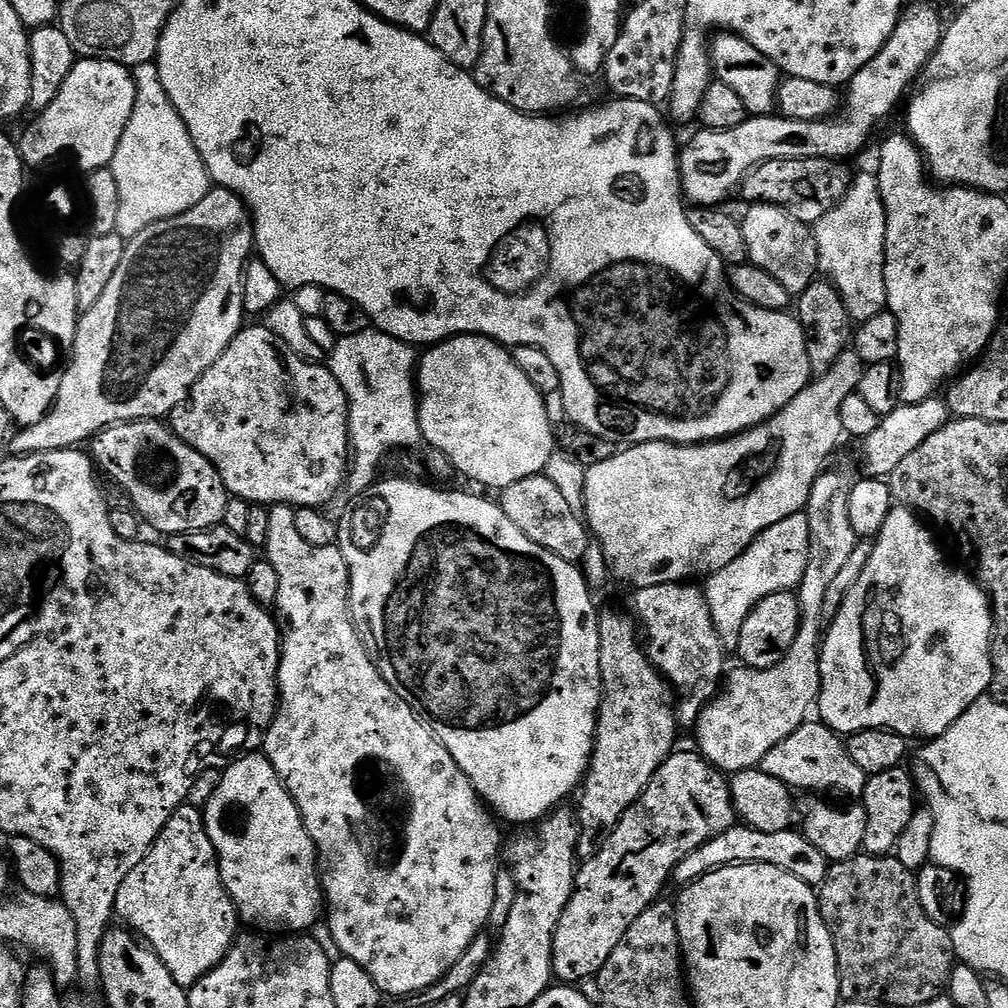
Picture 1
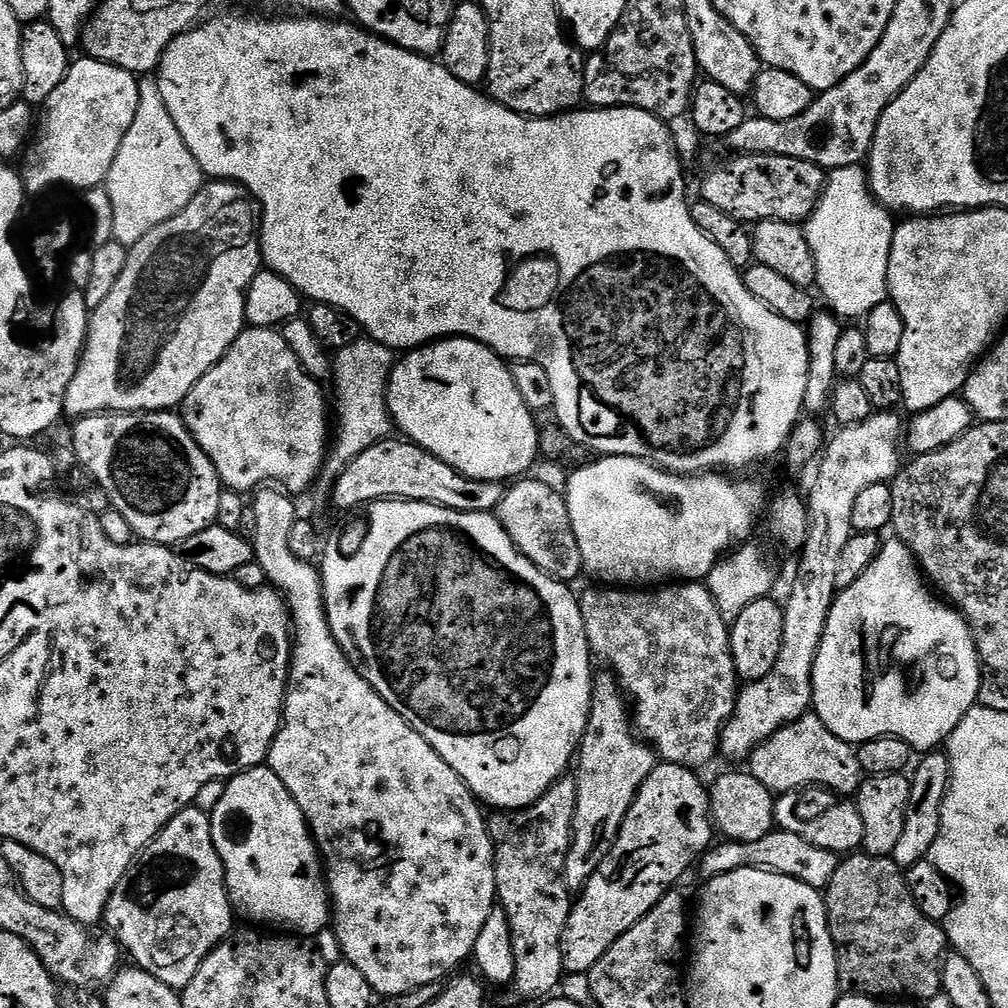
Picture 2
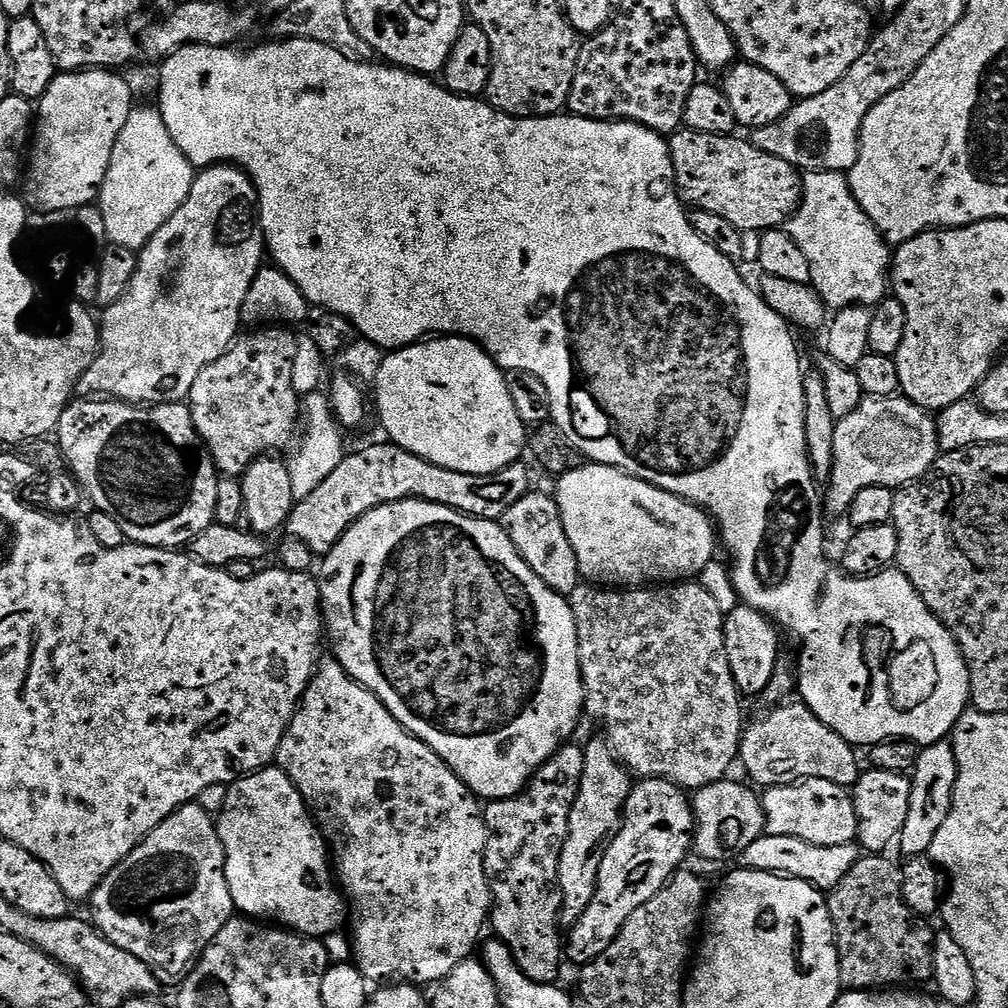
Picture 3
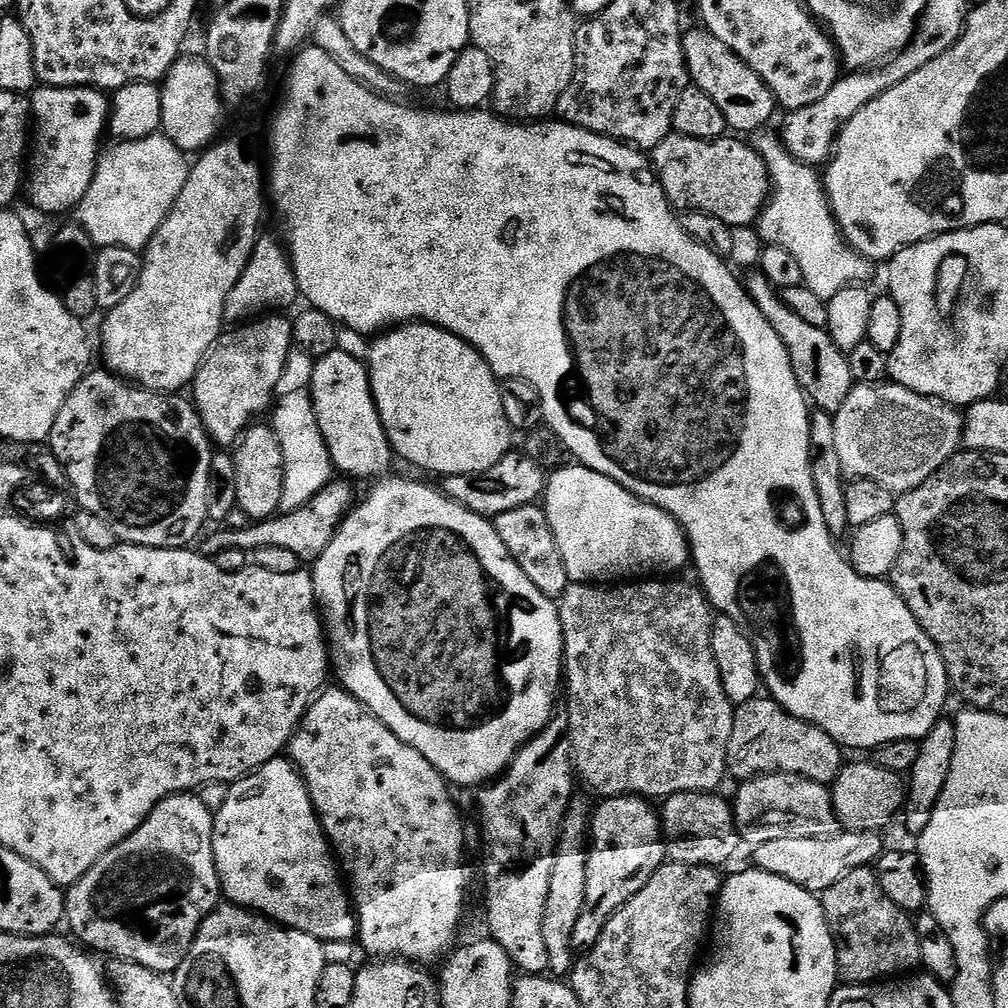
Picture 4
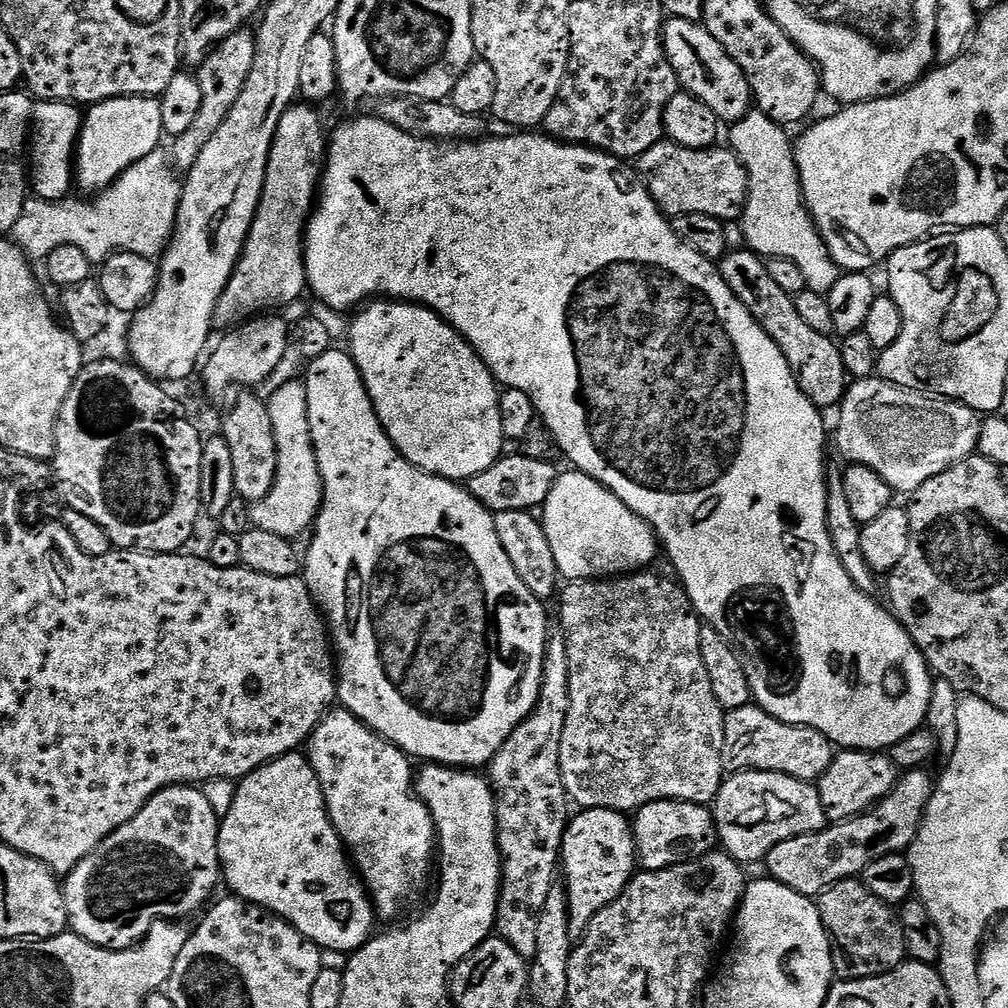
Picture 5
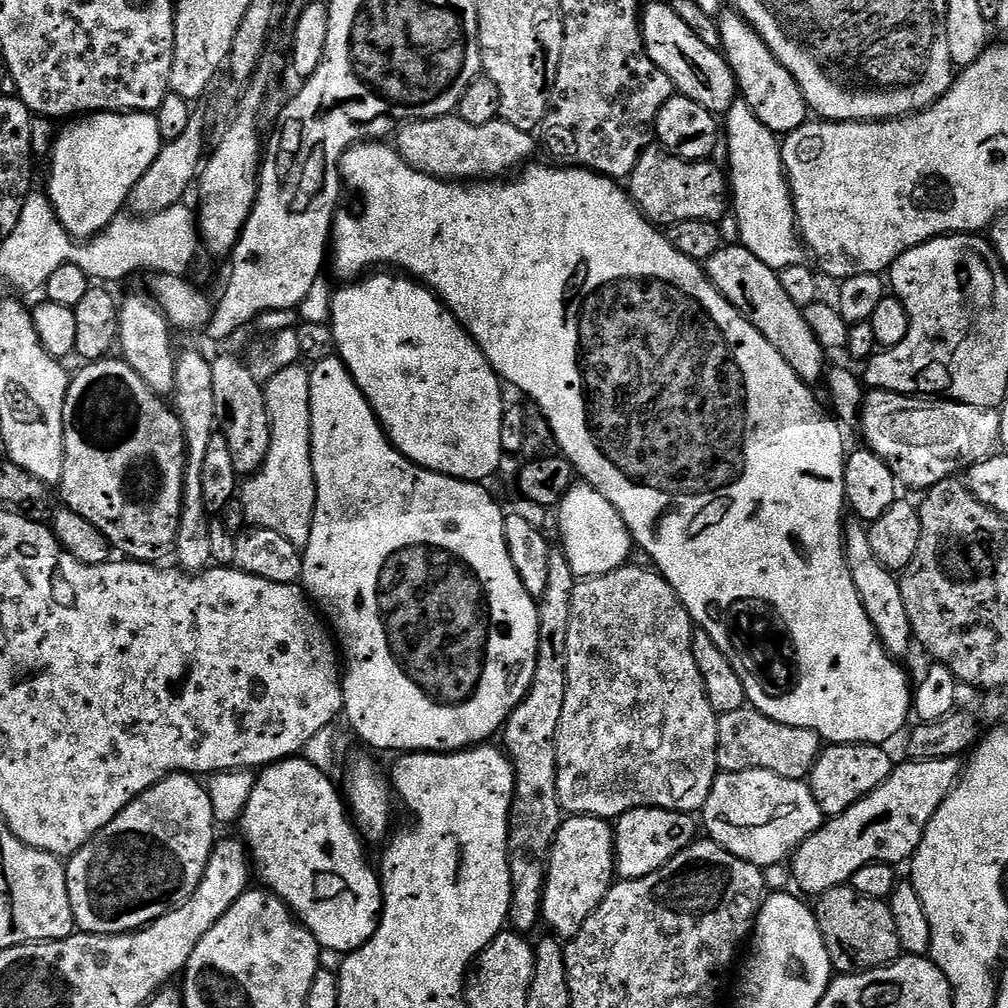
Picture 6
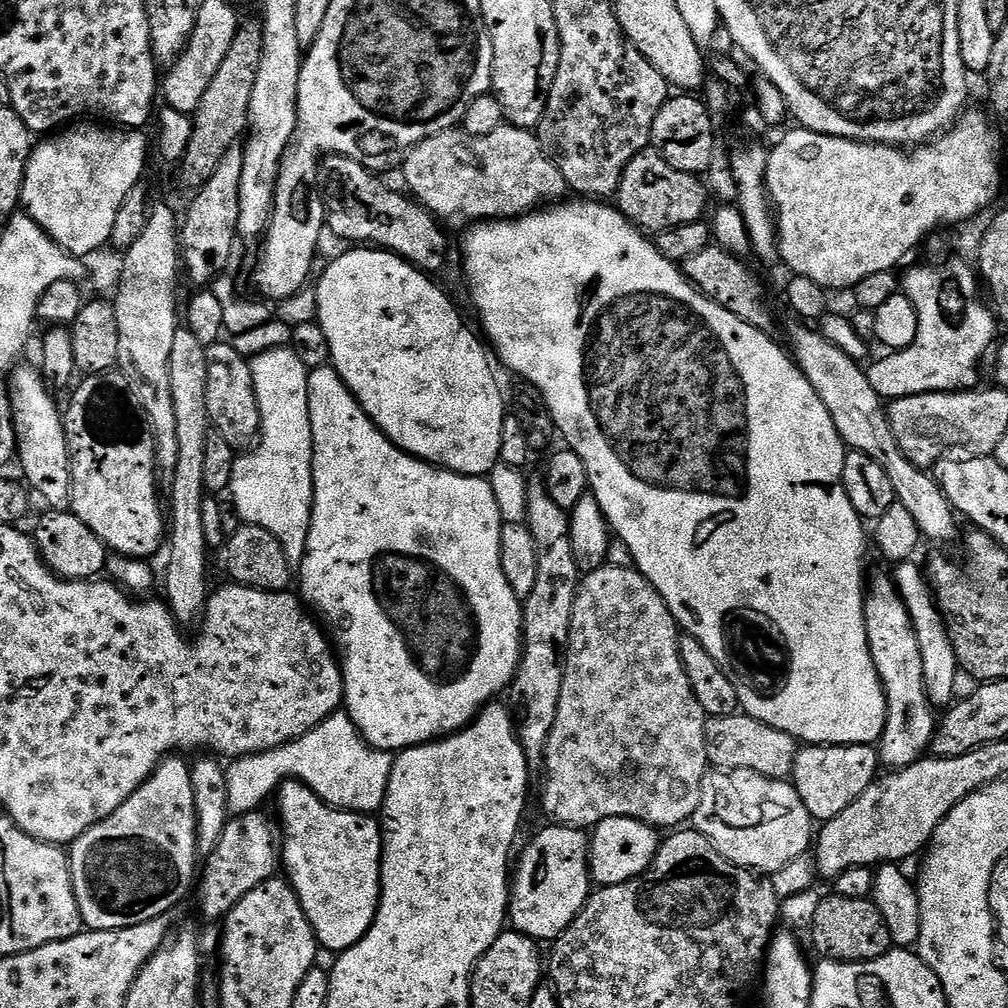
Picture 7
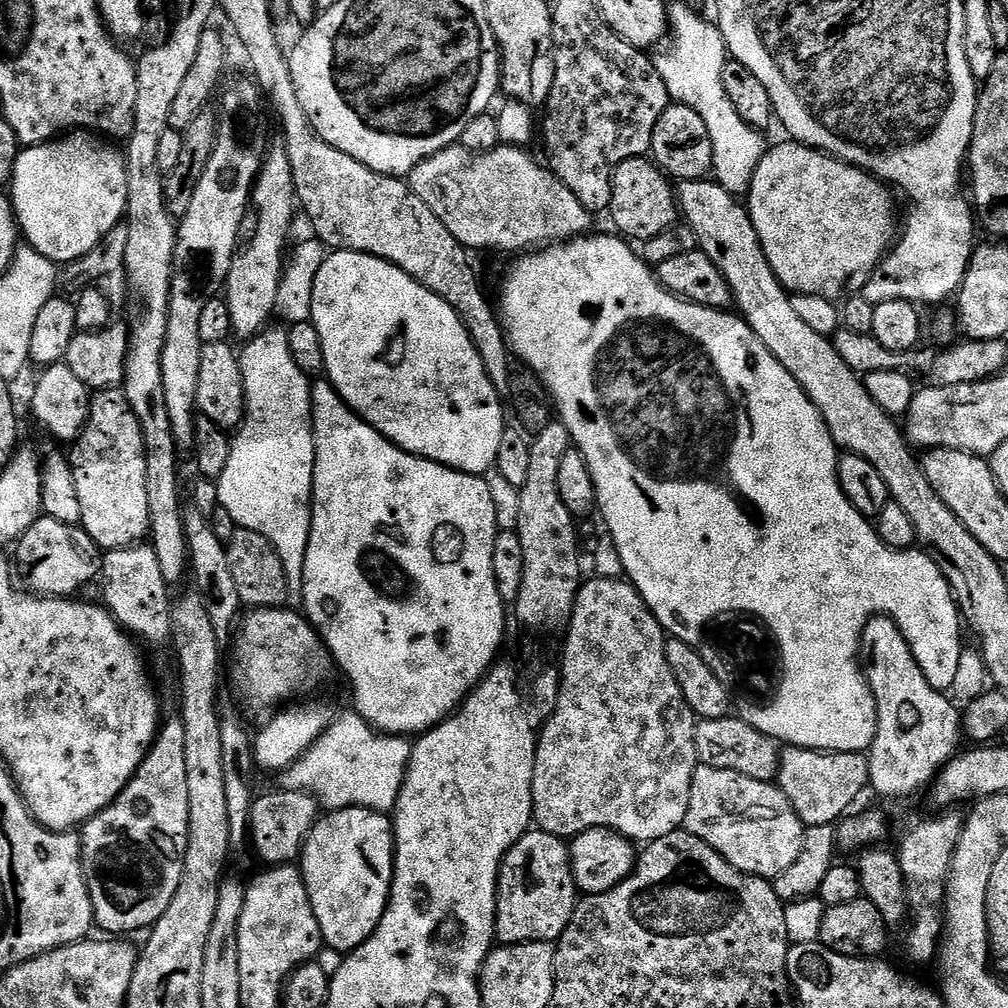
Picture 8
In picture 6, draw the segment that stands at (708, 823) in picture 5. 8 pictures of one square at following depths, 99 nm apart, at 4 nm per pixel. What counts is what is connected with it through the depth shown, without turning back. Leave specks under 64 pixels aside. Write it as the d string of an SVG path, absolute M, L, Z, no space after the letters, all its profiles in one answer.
M635 808L617 816L614 821L616 842L616 876L622 880L646 878L654 870L662 870L670 858L674 858L698 836L698 824L687 812L662 810L661 808Z

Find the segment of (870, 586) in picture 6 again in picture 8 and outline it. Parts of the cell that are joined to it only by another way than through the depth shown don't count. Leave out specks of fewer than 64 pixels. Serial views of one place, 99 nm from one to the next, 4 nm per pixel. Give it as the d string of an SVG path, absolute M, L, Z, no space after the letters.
M872 616L864 623L858 659L876 703L876 733L866 753L870 788L888 800L900 800L924 783L925 787L957 755L962 712L945 693L926 682L902 630L890 617Z

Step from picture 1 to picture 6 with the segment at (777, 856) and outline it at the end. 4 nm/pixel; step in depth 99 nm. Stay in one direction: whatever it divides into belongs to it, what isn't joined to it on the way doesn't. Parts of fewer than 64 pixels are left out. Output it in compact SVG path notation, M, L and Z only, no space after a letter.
M955 756L941 760L909 759L907 763L897 763L892 769L892 776L886 778L886 782L878 786L878 790L866 794L866 798L850 806L850 810L846 810L841 816L831 817L820 825L817 832L810 834L810 838L806 838L797 846L790 857L790 865L792 864L792 876L796 879L797 886L801 888L799 891L805 897L818 898L823 892L845 887L852 876L858 874L858 870L862 870L862 866L871 864L900 866L903 860L904 863L911 861L912 855L922 842L922 834L926 834L930 818L934 818L938 806L942 806L942 802L950 795L957 780L961 779L962 764Z

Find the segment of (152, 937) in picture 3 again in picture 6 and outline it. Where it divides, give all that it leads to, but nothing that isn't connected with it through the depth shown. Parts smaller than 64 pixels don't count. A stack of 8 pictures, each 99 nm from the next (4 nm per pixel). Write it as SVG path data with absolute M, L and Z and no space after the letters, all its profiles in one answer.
M177 774L158 781L67 861L70 906L81 933L120 936L123 932L138 932L191 898L202 882L206 862L210 862L212 847L218 839L218 825L214 810L210 810L208 789L196 780L199 779L192 774Z

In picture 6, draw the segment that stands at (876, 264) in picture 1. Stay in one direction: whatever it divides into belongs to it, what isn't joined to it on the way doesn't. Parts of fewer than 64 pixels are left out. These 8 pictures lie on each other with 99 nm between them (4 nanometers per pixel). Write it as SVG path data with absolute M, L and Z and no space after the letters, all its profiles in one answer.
M737 98L730 106L728 113L723 117L722 136L726 141L726 148L728 144L728 164L726 163L726 172L730 177L730 208L734 216L736 212L736 228L740 231L740 236L738 236L739 243L743 244L746 250L750 250L750 254L754 254L754 258L759 258L762 262L766 262L766 266L777 270L785 268L786 266L805 263L806 249L800 239L800 233L796 226L796 211L794 210L794 202L792 201L792 191L788 185L788 174L784 171L782 144L776 133L766 130L766 126L762 126L762 122L758 122L758 114L754 114L754 110L750 110L750 106L746 106L744 100Z

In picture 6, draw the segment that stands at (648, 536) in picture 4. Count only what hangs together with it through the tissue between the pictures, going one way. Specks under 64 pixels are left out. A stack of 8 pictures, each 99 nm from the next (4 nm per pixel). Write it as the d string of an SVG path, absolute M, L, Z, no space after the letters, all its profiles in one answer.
M583 482L573 483L566 498L558 505L559 512L560 540L564 543L562 551L564 557L570 562L570 570L574 570L574 574L578 578L610 574L629 563L631 556L628 555L634 552L634 541L630 530L626 526L626 522L622 522L620 511L614 506L610 506L610 502L606 502L606 498L602 498L602 494L598 490L594 490L589 484Z

